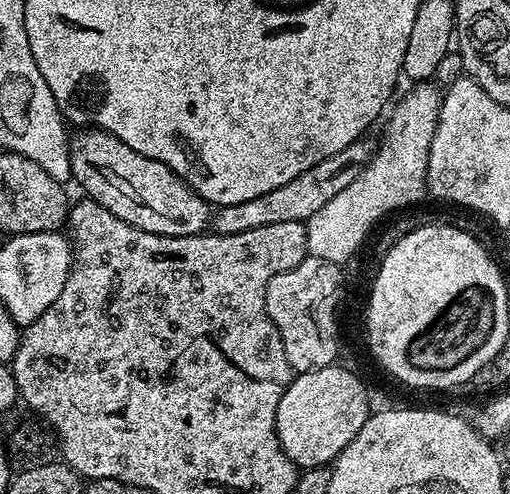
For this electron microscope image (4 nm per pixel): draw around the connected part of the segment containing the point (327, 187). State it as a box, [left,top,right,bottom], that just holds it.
[212,139,371,235]

